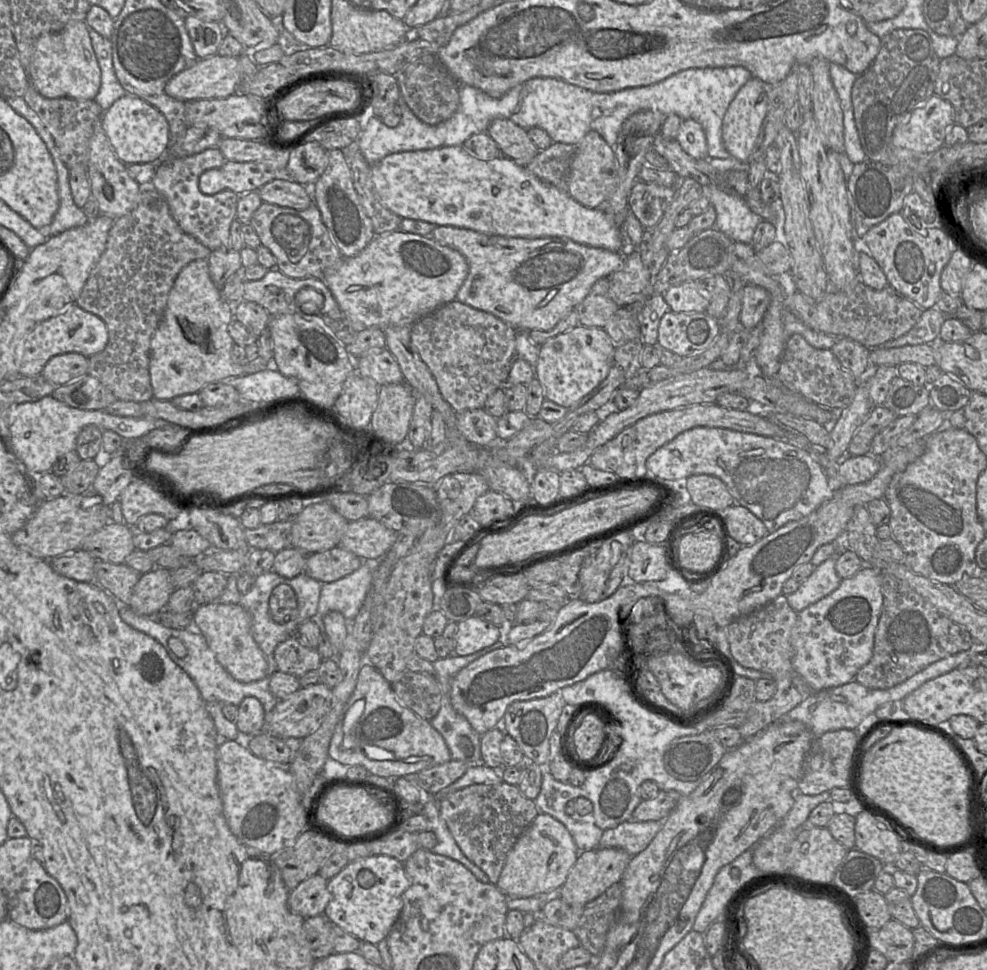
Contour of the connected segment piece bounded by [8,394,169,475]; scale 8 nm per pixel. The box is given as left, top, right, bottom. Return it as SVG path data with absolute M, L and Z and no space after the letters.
M48 395L38 401L13 405L8 411L10 448L31 475L51 471L57 459L75 450L76 439L87 425L95 425L102 431L112 430L125 441L137 440L151 430L166 425L167 421L153 417L123 417L109 414L106 410L81 410Z

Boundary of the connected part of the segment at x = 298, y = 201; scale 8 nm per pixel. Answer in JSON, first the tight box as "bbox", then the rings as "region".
{"bbox":[258,176,313,210],"region":[[[287,176],[264,184],[258,193],[263,202],[295,210],[305,210],[313,204],[310,189]]]}

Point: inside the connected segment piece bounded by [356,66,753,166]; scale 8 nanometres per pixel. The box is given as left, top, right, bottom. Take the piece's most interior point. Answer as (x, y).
(566, 112)

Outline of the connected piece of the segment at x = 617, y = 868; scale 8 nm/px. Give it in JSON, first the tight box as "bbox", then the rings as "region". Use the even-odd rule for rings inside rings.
{"bbox":[557,847,631,906],"region":[[[597,847],[593,850],[580,851],[565,882],[561,885],[557,897],[571,906],[584,905],[602,894],[609,886],[621,880],[631,857],[620,848]]]}

